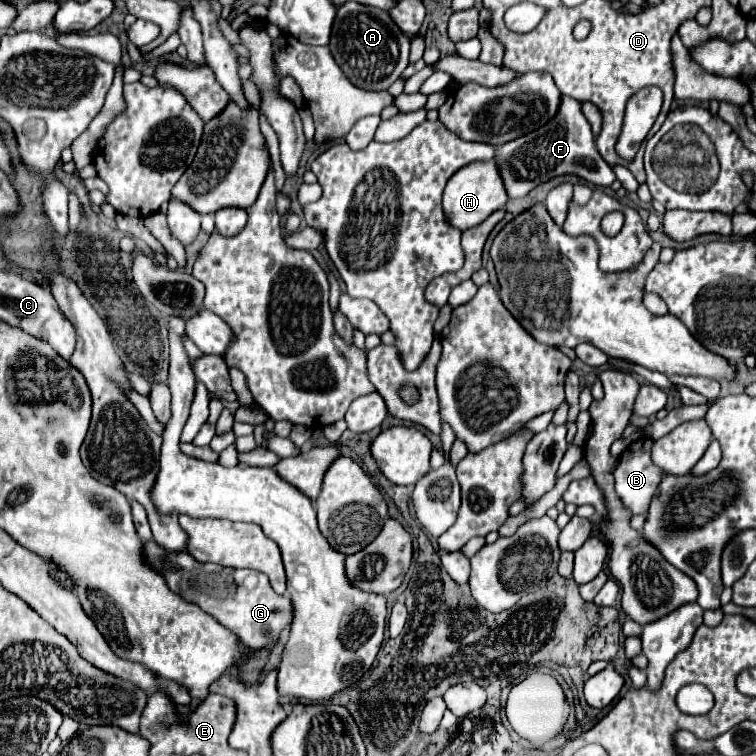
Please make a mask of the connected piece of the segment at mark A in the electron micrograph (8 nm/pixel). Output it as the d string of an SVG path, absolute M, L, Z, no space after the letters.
M344 3L336 11L328 47L352 85L368 91L382 91L386 85L392 85L396 79L400 79L408 67L410 37L400 31L388 11L364 7L362 3Z

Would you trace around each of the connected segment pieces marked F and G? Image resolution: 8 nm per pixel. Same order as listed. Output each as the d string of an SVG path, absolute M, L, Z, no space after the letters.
M562 95L560 99L558 115L554 115L544 127L528 135L522 135L520 139L512 139L512 143L500 145L500 149L496 151L496 161L500 165L500 173L502 173L508 197L524 197L536 185L556 175L576 173L580 179L592 185L602 185L602 187L612 185L612 181L616 179L608 163L596 151L590 123L584 119L584 113L582 113L582 103L566 95Z
M154 541L146 545L146 559L158 573L164 575L174 593L180 593L186 601L200 605L254 651L276 647L280 633L292 625L290 599L286 595L276 595L264 573L254 569L228 569L216 563L200 563L188 553L166 553L162 547L156 547Z

